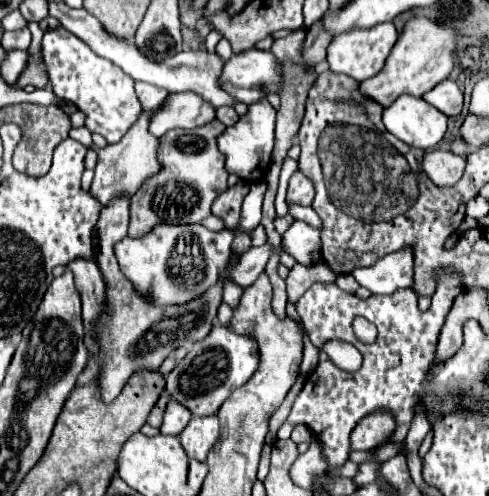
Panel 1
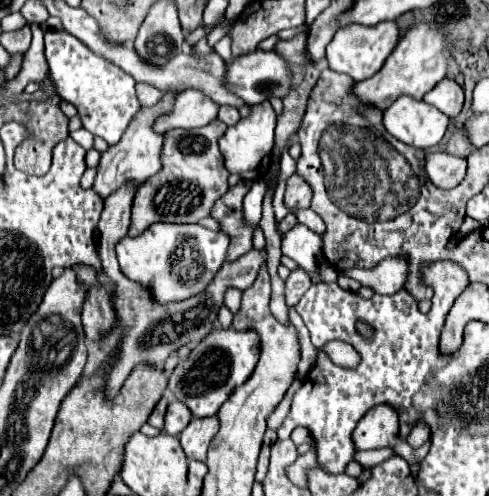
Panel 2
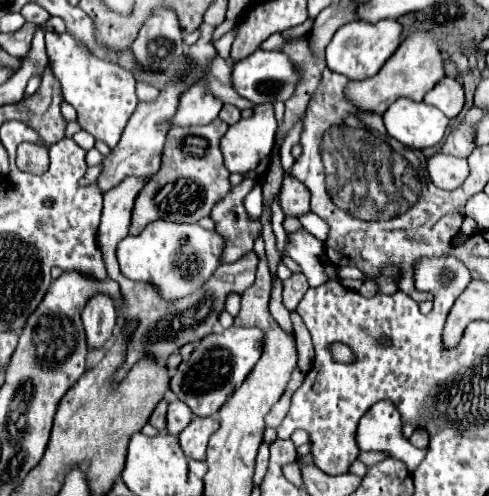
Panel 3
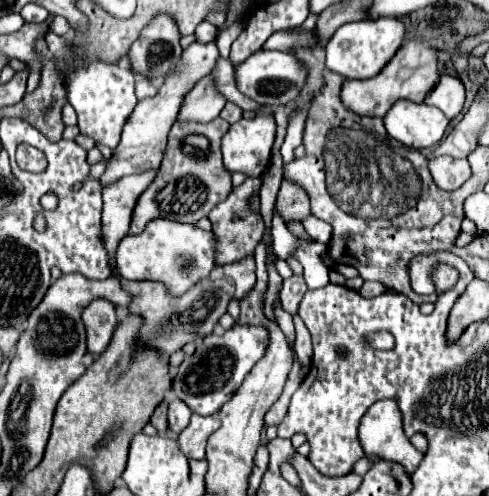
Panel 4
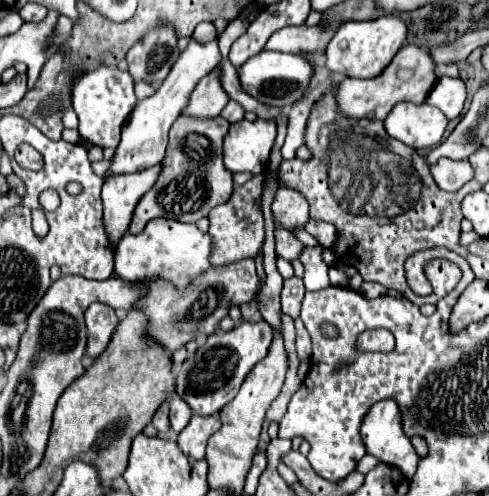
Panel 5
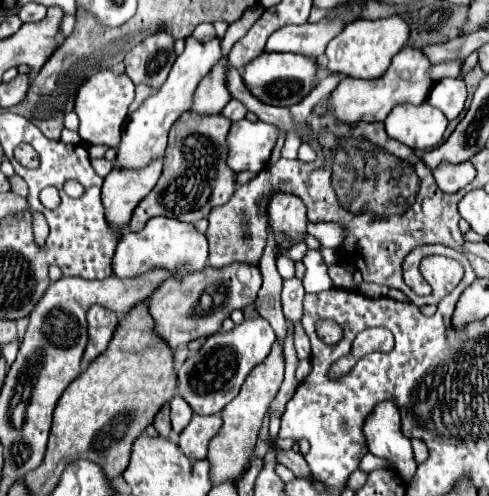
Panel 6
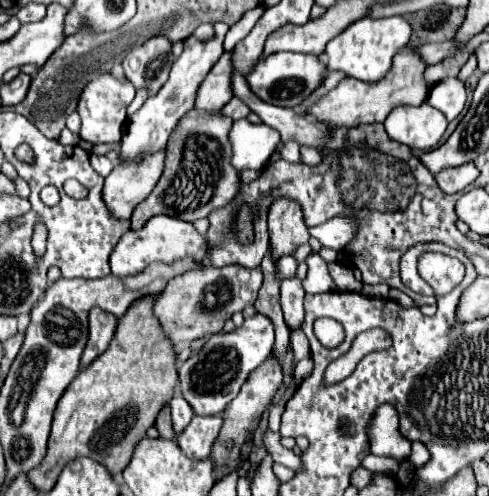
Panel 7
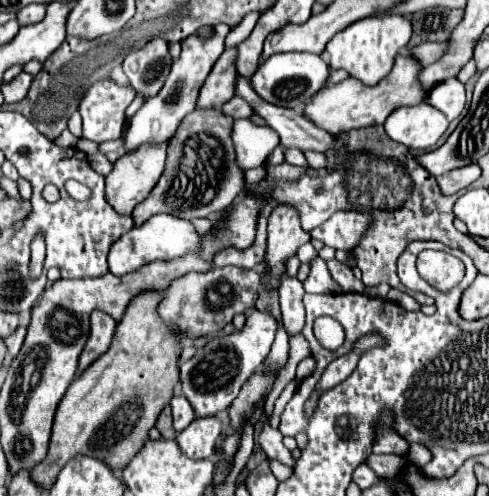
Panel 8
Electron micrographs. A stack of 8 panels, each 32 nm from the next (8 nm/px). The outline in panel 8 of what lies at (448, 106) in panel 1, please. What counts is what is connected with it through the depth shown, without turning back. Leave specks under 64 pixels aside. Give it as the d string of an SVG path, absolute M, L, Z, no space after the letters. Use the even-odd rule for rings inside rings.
M458 78L444 80L428 92L426 100L428 100L428 104L432 104L440 112L444 112L444 116L452 122L454 118L460 116L460 112L464 110L464 104L466 104L464 84Z

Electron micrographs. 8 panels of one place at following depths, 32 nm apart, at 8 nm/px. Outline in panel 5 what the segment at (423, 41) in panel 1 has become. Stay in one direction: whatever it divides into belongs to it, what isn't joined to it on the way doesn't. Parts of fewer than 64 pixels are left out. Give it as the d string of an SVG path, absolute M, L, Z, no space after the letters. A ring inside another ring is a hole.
M406 44L404 48L400 48L400 52L392 58L392 64L376 78L370 80L356 80L356 78L344 78L338 88L336 88L336 102L338 102L338 110L340 114L344 114L346 118L368 118L368 120L384 120L390 112L392 106L396 106L398 102L412 102L412 104L420 104L426 100L428 92L432 90L432 86L436 84L436 76L434 76L434 62L428 54L428 50L424 46L416 46L416 44Z

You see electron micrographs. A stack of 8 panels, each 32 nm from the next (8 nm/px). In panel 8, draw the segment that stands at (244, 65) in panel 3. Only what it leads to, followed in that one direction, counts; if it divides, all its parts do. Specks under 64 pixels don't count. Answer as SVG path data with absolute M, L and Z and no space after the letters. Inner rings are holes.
M288 52L288 54L270 56L266 62L260 62L258 70L252 76L252 86L266 102L284 108L296 108L296 106L304 106L314 94L318 94L318 90L326 86L328 76L330 76L330 68L318 54Z

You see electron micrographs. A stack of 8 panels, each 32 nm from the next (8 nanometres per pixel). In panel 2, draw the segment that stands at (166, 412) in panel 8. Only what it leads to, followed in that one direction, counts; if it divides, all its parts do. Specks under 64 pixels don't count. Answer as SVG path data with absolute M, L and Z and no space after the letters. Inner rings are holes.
M162 398L162 400L156 404L154 412L152 412L152 414L150 414L150 418L148 418L148 424L150 424L150 426L154 426L154 428L158 428L158 430L162 430L162 428L164 428L164 414L166 414L166 406L168 406L168 400L166 400L166 398Z

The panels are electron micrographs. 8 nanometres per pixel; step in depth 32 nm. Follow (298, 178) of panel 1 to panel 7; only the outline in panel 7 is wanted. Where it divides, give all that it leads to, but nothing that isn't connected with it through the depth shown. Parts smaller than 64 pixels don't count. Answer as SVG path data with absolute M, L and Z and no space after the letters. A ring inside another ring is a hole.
M274 200L268 214L270 232L270 258L274 264L282 256L290 256L298 246L310 240L310 234L302 220L302 210L294 200Z

